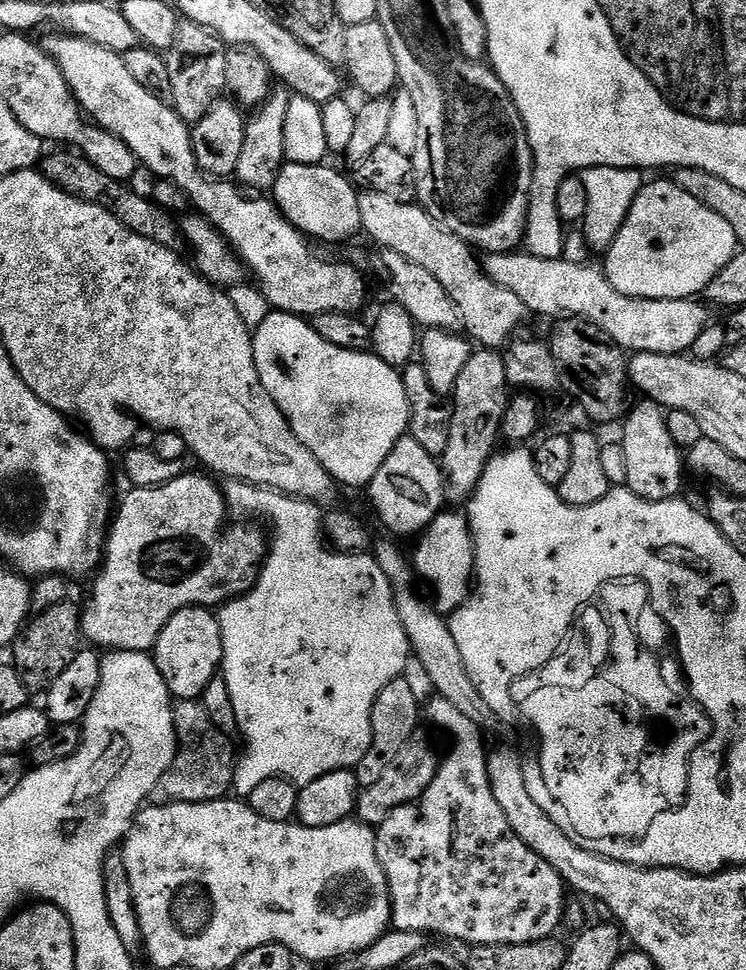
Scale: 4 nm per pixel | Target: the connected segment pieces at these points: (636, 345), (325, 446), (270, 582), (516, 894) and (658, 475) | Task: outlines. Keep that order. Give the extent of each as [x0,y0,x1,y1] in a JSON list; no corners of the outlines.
[[483,251,710,356],[252,310,408,489],[218,479,433,786],[374,698,565,946],[618,398,686,500]]

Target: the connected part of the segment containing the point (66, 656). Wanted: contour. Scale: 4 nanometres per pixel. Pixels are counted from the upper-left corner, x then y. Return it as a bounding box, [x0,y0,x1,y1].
[11,600,82,694]

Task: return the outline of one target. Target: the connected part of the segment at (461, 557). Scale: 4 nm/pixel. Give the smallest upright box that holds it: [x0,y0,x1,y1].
[410,510,476,614]

